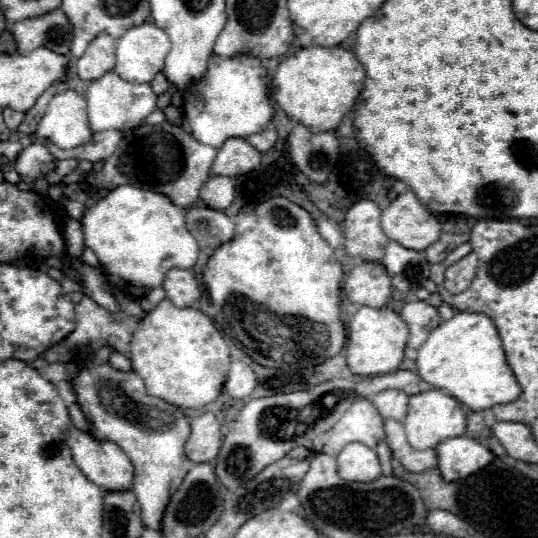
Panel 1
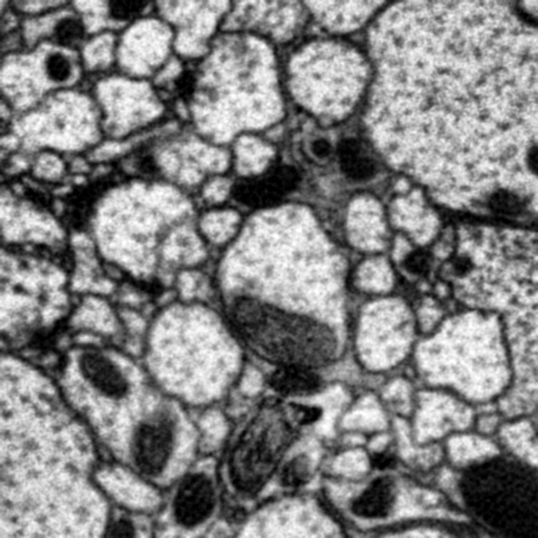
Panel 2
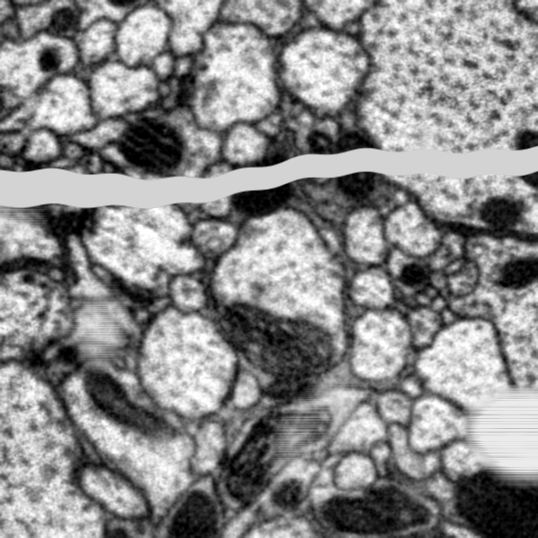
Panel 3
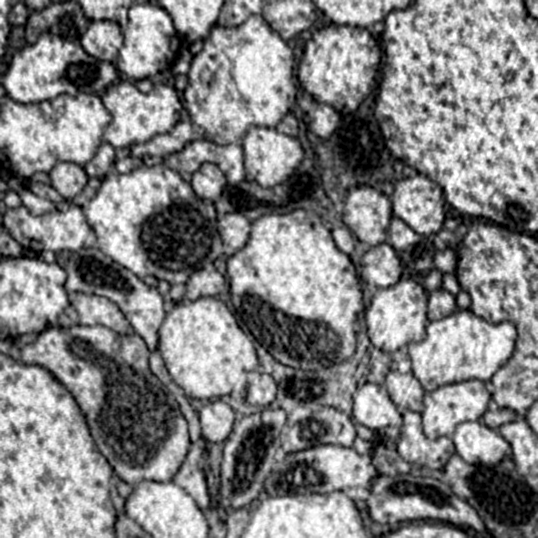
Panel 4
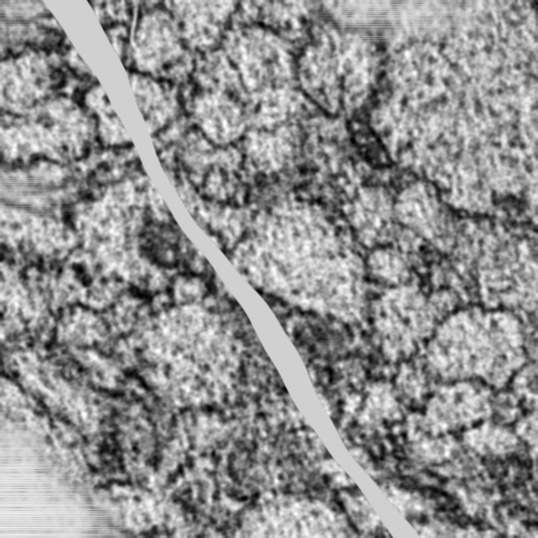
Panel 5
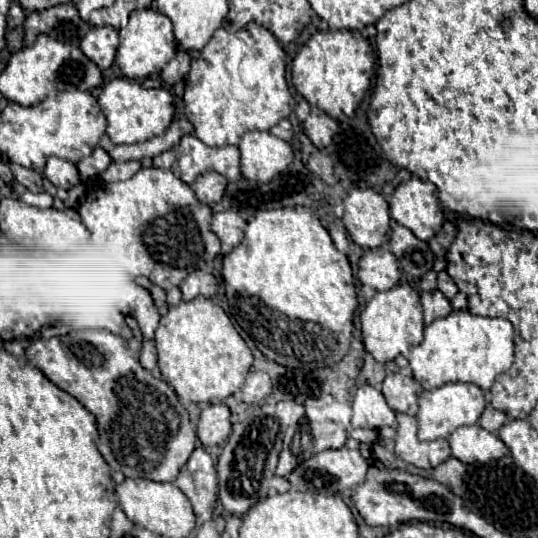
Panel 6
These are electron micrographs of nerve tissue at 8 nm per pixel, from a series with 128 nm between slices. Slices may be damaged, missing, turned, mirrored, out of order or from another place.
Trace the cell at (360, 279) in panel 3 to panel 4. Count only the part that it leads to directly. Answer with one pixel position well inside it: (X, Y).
(380, 267)

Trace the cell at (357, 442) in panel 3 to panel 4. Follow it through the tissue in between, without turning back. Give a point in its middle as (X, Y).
(372, 407)

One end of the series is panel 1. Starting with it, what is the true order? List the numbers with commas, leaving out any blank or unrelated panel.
1, 3, 2, 5, 6, 4

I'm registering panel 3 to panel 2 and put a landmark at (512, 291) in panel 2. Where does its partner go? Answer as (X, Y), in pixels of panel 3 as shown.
(512, 300)

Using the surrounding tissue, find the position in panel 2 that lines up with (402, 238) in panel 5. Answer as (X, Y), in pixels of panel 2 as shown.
(394, 242)

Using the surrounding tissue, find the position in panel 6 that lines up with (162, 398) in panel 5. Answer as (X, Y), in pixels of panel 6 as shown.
(173, 392)

